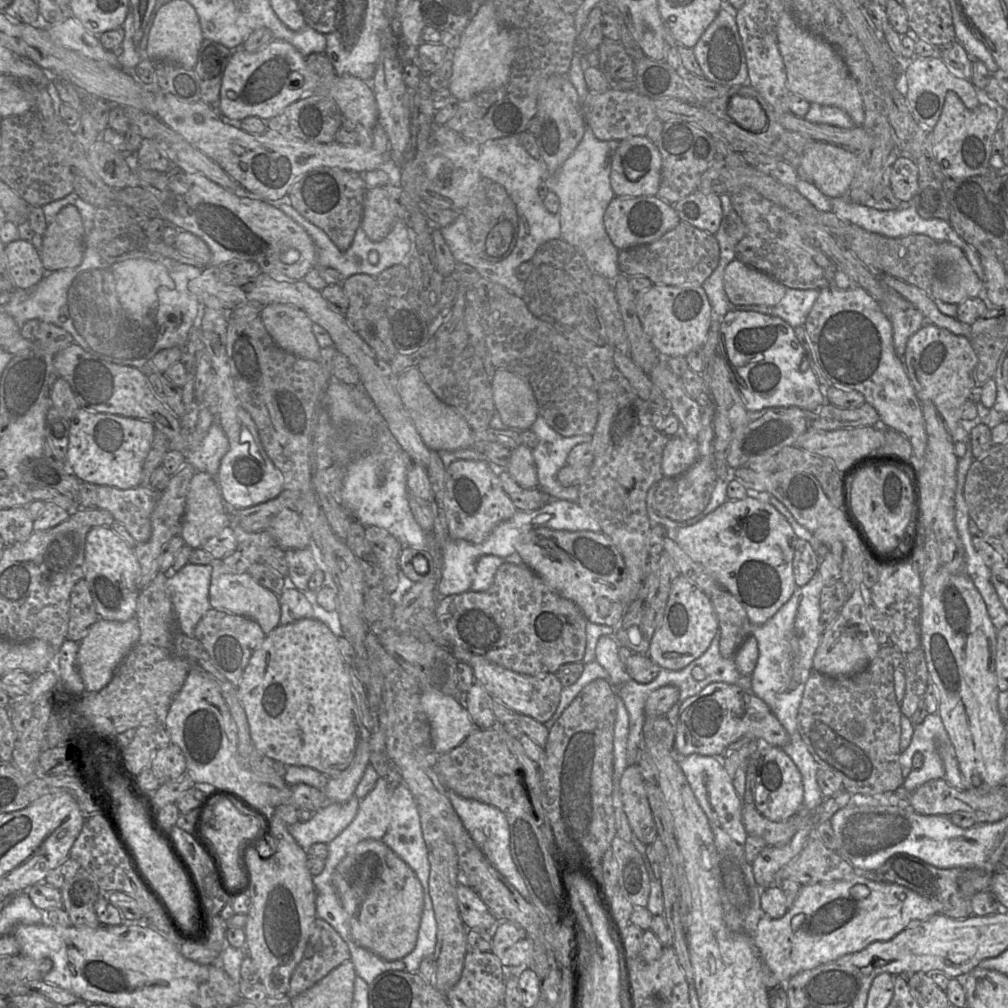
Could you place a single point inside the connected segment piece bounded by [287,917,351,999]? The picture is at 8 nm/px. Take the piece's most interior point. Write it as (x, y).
(326, 950)

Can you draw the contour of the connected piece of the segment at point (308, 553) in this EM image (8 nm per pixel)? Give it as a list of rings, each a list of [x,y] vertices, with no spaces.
[[[310,545],[302,549],[285,550],[286,562],[288,565],[288,576],[297,590],[303,592],[310,602],[313,611],[316,602],[315,591],[308,588],[308,582],[312,574],[318,569],[318,564],[314,560]]]

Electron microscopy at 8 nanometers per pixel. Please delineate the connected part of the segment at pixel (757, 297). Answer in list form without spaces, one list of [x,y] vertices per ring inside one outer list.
[[[736,259],[726,266],[723,285],[734,305],[775,306],[783,299],[787,289],[765,273]]]

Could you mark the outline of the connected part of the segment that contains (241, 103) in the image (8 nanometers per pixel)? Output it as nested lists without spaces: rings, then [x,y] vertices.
[[[274,40],[255,52],[242,48],[232,52],[220,89],[218,113],[225,120],[257,117],[268,121],[290,104],[311,95],[318,87],[319,77],[309,68],[306,56],[284,40]]]

